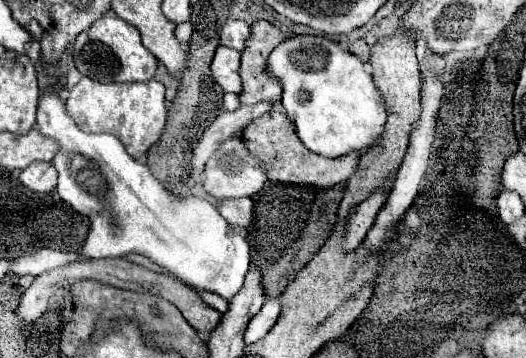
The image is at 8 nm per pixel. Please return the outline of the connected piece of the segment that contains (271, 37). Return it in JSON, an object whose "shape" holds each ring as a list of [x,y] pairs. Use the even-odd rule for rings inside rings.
{"shape":[[[256,21],[252,25],[250,41],[246,41],[246,49],[242,51],[242,65],[240,65],[240,77],[242,77],[242,93],[240,103],[242,105],[254,105],[258,101],[280,101],[282,85],[280,81],[268,77],[266,71],[266,59],[272,53],[272,49],[286,39],[286,33],[270,25],[268,21]]]}

